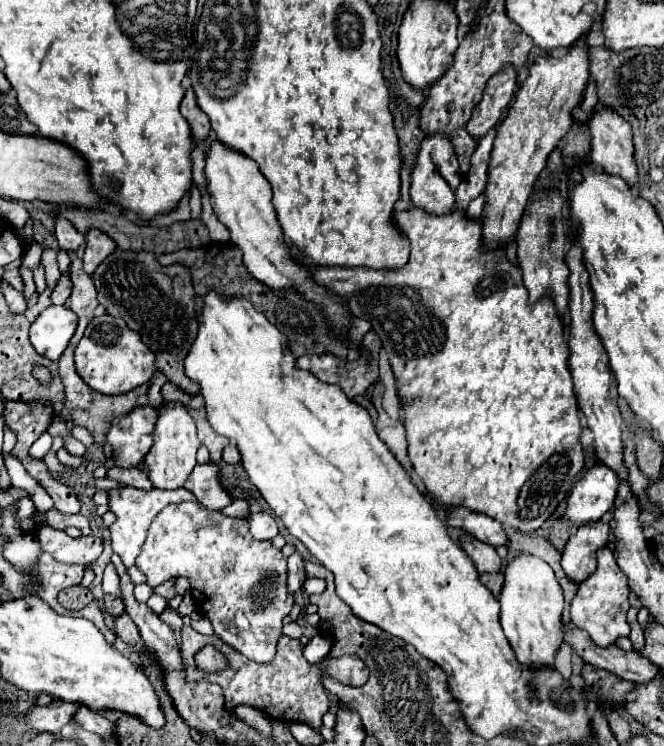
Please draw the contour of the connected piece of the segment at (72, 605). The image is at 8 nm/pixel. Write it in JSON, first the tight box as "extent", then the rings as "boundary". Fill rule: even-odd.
{"extent":[58,584,94,610],"boundary":[[[80,584],[66,588],[58,594],[58,602],[68,610],[80,610],[86,604],[90,604],[92,600],[94,600],[94,594]]]}

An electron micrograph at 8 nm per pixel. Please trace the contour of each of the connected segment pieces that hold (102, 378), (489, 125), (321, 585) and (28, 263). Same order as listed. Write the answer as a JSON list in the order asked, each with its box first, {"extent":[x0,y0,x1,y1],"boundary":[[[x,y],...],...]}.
[{"extent":[74,314,156,394],"boundary":[[[102,314],[88,324],[82,340],[76,346],[74,360],[82,380],[100,394],[126,394],[150,382],[152,374],[156,372],[154,352],[148,350],[142,338],[138,338],[138,334],[132,332],[122,318],[110,314]]]},{"extent":[466,66,518,140],"boundary":[[[504,66],[500,74],[494,74],[494,78],[490,78],[490,82],[486,84],[482,102],[474,108],[474,114],[466,124],[468,134],[472,134],[476,140],[482,140],[490,130],[494,130],[500,124],[502,114],[512,102],[516,90],[518,74],[514,66]]]},{"extent":[303,578,326,595],"boundary":[[[307,578],[303,585],[309,595],[321,594],[326,589],[326,582],[319,578]]]},{"extent":[22,242,42,272],"boundary":[[[32,242],[32,244],[28,246],[28,250],[24,252],[22,266],[34,272],[34,270],[40,266],[40,254],[42,254],[42,246],[40,246],[38,242]]]}]

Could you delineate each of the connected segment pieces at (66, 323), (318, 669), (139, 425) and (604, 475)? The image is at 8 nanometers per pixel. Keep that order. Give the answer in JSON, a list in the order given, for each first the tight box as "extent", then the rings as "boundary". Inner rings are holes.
[{"extent":[30,306,78,360],"boundary":[[[48,306],[30,326],[30,342],[42,356],[58,360],[74,336],[78,316],[66,306]]]},{"extent":[180,626,368,730],"boundary":[[[190,626],[182,628],[182,646],[180,646],[180,654],[186,666],[186,680],[188,682],[200,682],[200,680],[210,680],[214,684],[218,684],[224,692],[224,702],[226,702],[226,710],[230,710],[230,714],[234,712],[232,708],[238,704],[248,704],[254,706],[258,710],[262,710],[266,716],[274,718],[274,720],[294,720],[294,722],[302,722],[308,724],[314,730],[322,728],[322,716],[328,712],[328,696],[326,690],[322,686],[322,678],[330,676],[338,682],[342,682],[344,686],[362,686],[368,680],[368,670],[364,666],[362,660],[354,658],[354,656],[342,656],[342,658],[322,658],[322,662],[318,664],[310,664],[304,654],[302,654],[302,644],[300,640],[282,636],[278,640],[276,646],[276,656],[272,662],[266,664],[258,664],[254,660],[246,660],[242,654],[238,654],[232,646],[226,646],[226,642],[222,642],[216,634],[212,636],[204,636],[200,632],[196,632]],[[204,644],[214,644],[220,652],[226,654],[228,658],[228,668],[218,672],[218,674],[202,674],[196,664],[194,664],[194,654],[204,646]]]},{"extent":[106,406,156,468],"boundary":[[[136,406],[122,418],[116,418],[106,434],[112,446],[112,460],[118,468],[136,468],[154,444],[156,408]]]},{"extent":[564,464,618,526],"boundary":[[[594,464],[574,484],[564,518],[574,526],[600,520],[614,504],[618,492],[618,474],[606,464]]]}]

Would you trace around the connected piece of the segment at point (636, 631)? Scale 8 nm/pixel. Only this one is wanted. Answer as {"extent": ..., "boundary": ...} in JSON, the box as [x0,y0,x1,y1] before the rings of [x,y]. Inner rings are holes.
{"extent":[628,608,644,650],"boundary":[[[630,608],[630,610],[628,610],[628,624],[630,624],[630,628],[632,628],[632,632],[630,632],[628,638],[632,640],[634,650],[640,650],[640,648],[644,646],[644,632],[642,632],[638,620],[636,620],[636,614],[638,614],[636,608]]]}

